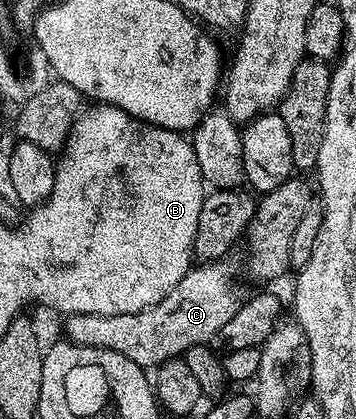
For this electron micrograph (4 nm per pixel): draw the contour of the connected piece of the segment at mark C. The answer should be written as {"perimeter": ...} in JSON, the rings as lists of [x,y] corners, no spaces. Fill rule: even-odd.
{"perimeter":[[[233,259],[198,264],[190,268],[171,295],[138,313],[66,316],[64,336],[76,345],[115,351],[142,367],[162,365],[164,361],[180,358],[191,347],[212,342],[223,323],[239,311],[243,296],[236,277],[237,265]]]}

